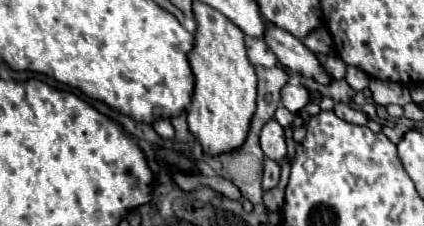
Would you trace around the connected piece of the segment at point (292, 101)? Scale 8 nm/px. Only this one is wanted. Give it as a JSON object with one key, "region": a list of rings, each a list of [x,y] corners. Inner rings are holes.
{"region":[[[286,83],[282,87],[282,105],[290,111],[290,113],[298,113],[300,109],[304,109],[308,103],[308,91],[302,85],[290,85]]]}

